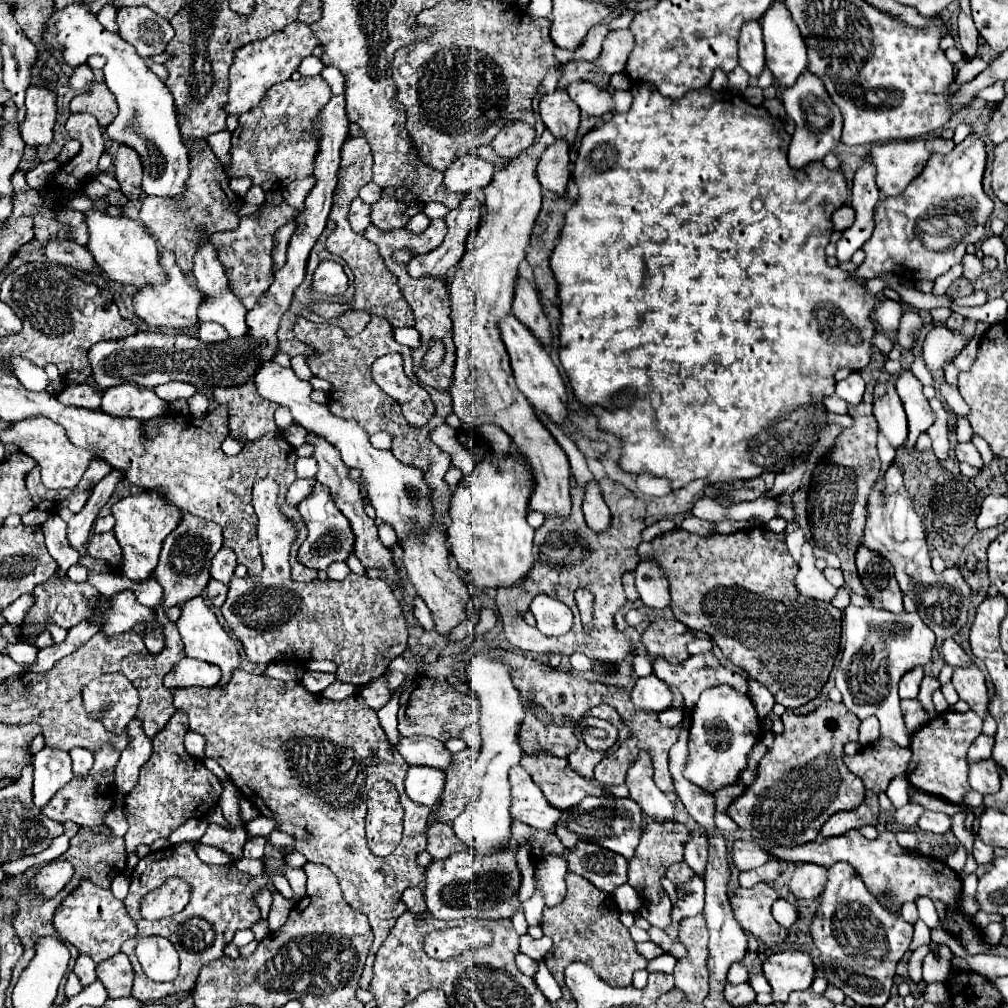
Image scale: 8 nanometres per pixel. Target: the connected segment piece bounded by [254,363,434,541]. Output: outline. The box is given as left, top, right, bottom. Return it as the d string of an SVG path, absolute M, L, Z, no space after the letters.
M264 363L262 369L258 369L258 373L254 377L254 385L256 385L258 393L262 397L266 397L268 401L288 407L294 415L294 421L300 423L306 431L316 433L316 435L324 437L328 443L332 443L340 451L342 461L346 465L362 469L364 489L368 491L370 503L376 509L376 517L380 517L382 521L388 521L396 529L398 541L402 541L410 533L422 531L432 525L434 519L432 519L430 491L428 491L428 485L424 485L426 481L424 481L420 469L400 463L390 451L374 449L370 445L368 433L362 429L362 425L358 421L336 417L330 413L328 405L314 403L310 399L310 391L312 391L310 383L298 379L292 369L284 369L276 363Z

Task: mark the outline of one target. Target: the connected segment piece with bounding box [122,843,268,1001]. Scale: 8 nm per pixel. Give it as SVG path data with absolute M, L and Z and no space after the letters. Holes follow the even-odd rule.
M180 843L180 845L172 845L164 851L154 851L148 853L146 857L142 857L130 877L130 893L124 899L126 911L128 915L136 921L138 925L138 933L136 937L128 939L122 945L122 953L128 955L132 969L134 969L134 985L132 985L132 997L140 999L140 1001L158 1001L164 999L172 993L188 993L194 987L194 981L198 977L198 971L208 965L210 961L218 959L224 955L224 947L232 941L234 933L238 929L250 929L250 925L254 921L258 921L260 917L260 909L254 905L252 895L254 891L268 883L266 875L260 877L252 877L248 873L242 873L236 869L234 863L228 865L208 865L204 861L198 859L192 843ZM168 877L182 877L184 881L188 881L192 885L192 899L186 905L186 909L174 917L166 917L160 921L146 921L140 915L138 903L140 899L160 887ZM150 935L160 935L160 937L168 937L170 943L176 947L176 951L180 953L180 973L174 981L170 983L156 983L152 979L148 979L134 955L136 943L142 937L150 937Z

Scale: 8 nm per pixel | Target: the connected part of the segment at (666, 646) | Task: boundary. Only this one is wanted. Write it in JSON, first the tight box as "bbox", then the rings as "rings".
{"bbox":[642,619,696,663],"rings":[[[656,619],[642,633],[644,647],[650,657],[662,655],[670,663],[682,663],[690,657],[686,645],[694,641],[696,635],[684,623],[676,619]]]}

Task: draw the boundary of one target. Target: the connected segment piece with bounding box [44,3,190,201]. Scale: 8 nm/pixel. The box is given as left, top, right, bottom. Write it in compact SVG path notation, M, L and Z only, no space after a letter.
M84 3L68 5L64 11L54 11L50 23L46 23L44 39L54 49L64 45L64 61L70 69L84 65L94 53L106 55L106 85L114 93L120 109L118 117L106 129L110 139L122 145L134 145L134 149L138 149L144 165L142 189L148 195L168 197L174 201L182 199L184 185L190 177L190 159L188 149L180 137L180 129L176 129L178 123L172 93L164 81L146 67L146 61L130 43L126 43L120 35L106 31Z

